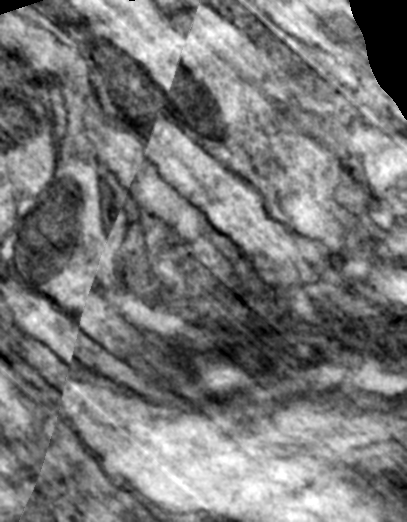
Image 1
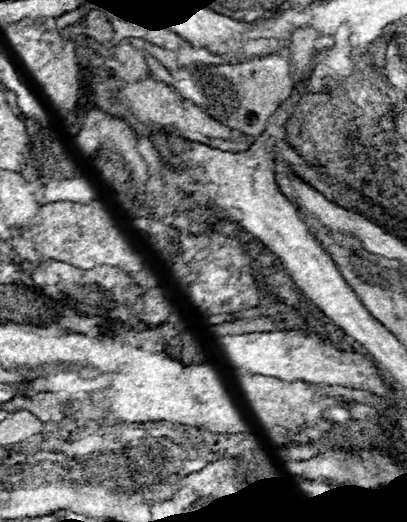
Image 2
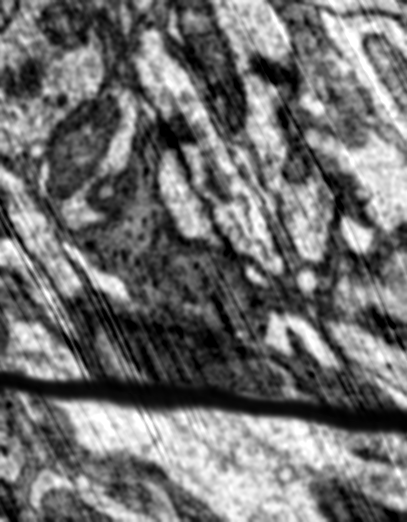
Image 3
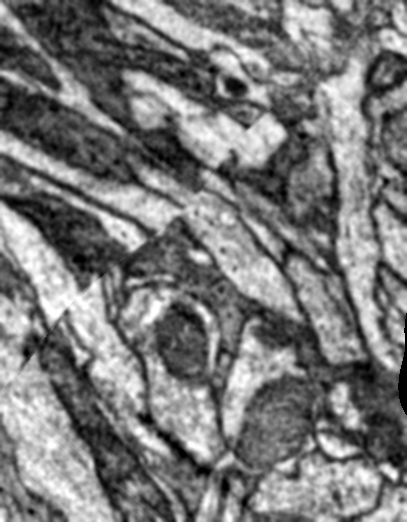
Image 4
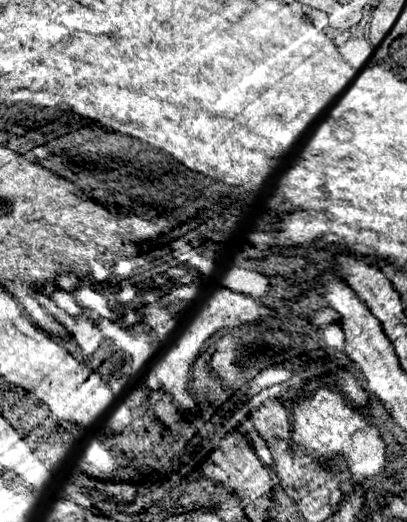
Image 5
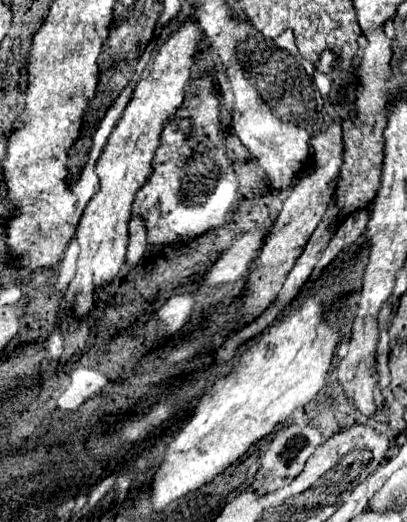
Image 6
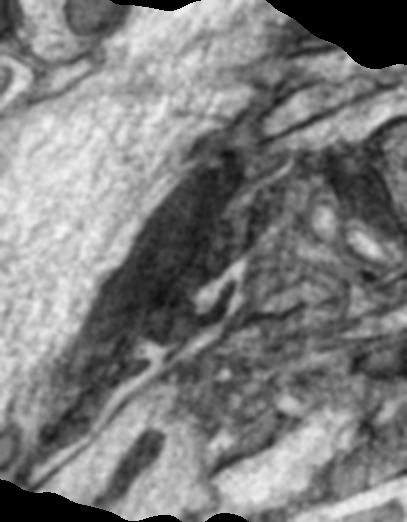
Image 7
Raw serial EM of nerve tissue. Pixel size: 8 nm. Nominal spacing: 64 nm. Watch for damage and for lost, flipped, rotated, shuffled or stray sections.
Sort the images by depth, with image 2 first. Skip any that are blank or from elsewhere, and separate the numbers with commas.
2, 4, 6, 1, 3, 7, 5

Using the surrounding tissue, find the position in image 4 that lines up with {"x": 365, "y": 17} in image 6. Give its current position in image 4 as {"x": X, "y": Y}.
{"x": 387, "y": 486}

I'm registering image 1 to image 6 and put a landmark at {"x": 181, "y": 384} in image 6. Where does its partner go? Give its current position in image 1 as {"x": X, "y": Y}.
{"x": 279, "y": 422}

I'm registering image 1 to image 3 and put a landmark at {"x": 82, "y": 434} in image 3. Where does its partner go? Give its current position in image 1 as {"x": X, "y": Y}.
{"x": 158, "y": 509}

